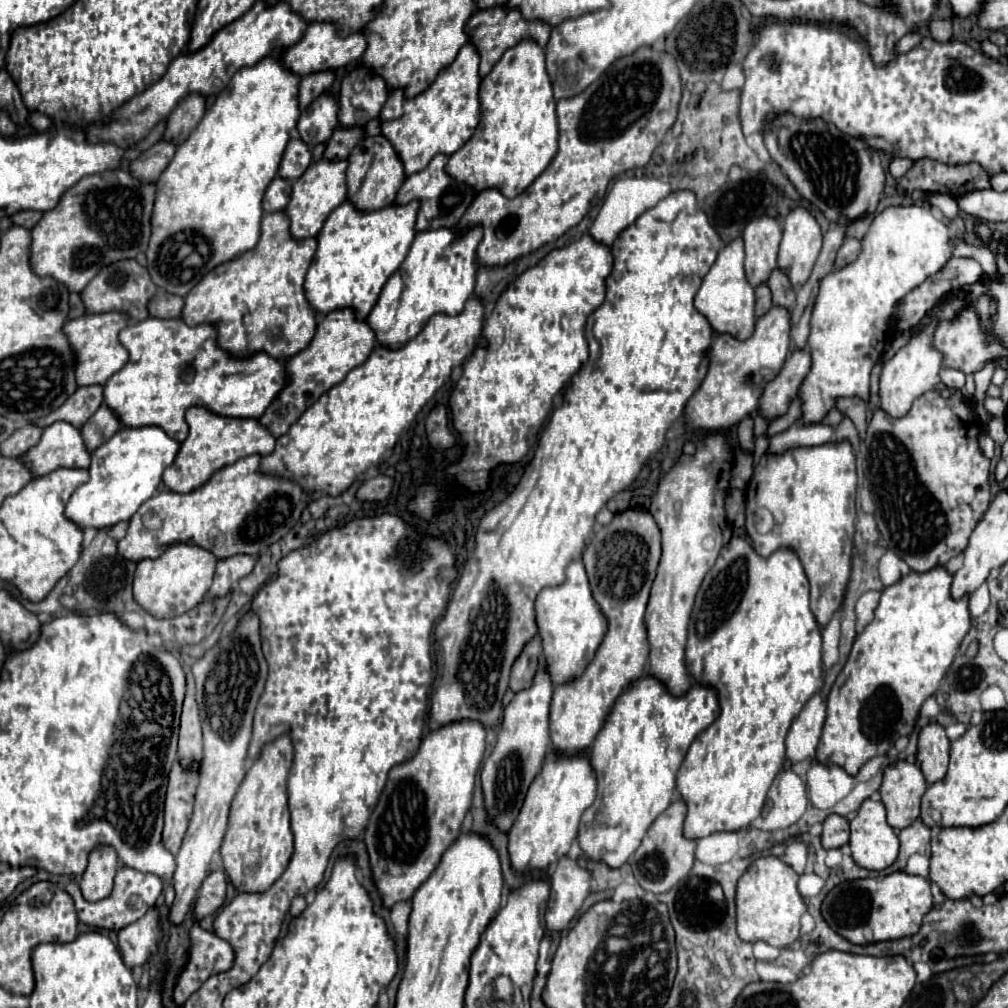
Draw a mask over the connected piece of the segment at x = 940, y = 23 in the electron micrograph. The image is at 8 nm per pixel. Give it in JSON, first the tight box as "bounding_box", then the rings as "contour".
{"bounding_box":[929,20,953,40],"contour":[[[933,20],[929,24],[929,30],[931,36],[935,36],[935,40],[947,40],[947,36],[951,34],[951,26],[953,26],[951,20]]]}

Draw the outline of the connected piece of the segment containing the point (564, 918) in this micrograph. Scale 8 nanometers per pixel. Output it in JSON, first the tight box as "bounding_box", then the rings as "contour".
{"bounding_box":[545,856,591,932],"contour":[[[563,856],[551,874],[551,894],[545,912],[547,932],[561,932],[569,926],[589,894],[591,876],[575,860]]]}

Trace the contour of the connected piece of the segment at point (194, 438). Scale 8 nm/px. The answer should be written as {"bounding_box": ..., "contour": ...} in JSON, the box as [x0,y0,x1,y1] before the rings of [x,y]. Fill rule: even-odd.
{"bounding_box":[163,406,275,492],"contour":[[[193,406],[187,410],[185,420],[189,424],[189,436],[181,444],[175,462],[163,472],[163,482],[173,492],[191,492],[203,486],[215,470],[229,466],[249,454],[271,454],[275,448],[275,436],[255,418],[229,418],[219,416],[203,406]]]}

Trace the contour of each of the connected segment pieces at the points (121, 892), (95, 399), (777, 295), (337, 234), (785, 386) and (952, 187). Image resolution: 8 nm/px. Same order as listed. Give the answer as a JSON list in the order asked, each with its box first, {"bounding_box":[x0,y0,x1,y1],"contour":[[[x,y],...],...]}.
[{"bounding_box":[65,868,163,932],"contour":[[[121,868],[115,876],[115,888],[111,892],[111,896],[99,900],[99,902],[87,902],[79,890],[79,884],[75,882],[67,882],[65,890],[69,892],[69,896],[75,900],[75,908],[79,914],[79,920],[87,926],[93,928],[103,928],[103,930],[113,930],[119,932],[121,928],[125,928],[127,924],[133,924],[135,920],[143,918],[147,914],[147,910],[151,910],[155,906],[155,900],[161,894],[161,886],[163,880],[155,874],[143,874],[137,872],[133,868]]]},{"bounding_box":[35,384,103,428],"contour":[[[101,384],[79,386],[75,390],[75,394],[71,394],[65,400],[63,408],[57,408],[55,412],[43,416],[43,420],[35,420],[35,424],[43,424],[43,428],[45,428],[47,424],[53,424],[55,420],[71,420],[71,424],[83,426],[101,404],[103,404],[103,386]]]},{"bounding_box":[767,270,795,310],"contour":[[[773,270],[773,274],[767,280],[767,286],[773,296],[773,306],[783,306],[791,310],[795,306],[795,288],[787,280],[787,276],[781,270]]]},{"bounding_box":[305,200,419,318],"contour":[[[419,200],[405,206],[391,204],[371,212],[363,212],[351,202],[343,202],[335,208],[317,236],[317,252],[307,272],[305,292],[309,304],[319,314],[353,306],[359,316],[367,318],[377,304],[385,282],[407,256],[411,240],[417,232],[417,212]]]},{"bounding_box":[759,350,811,420],"contour":[[[807,350],[791,352],[775,380],[771,380],[761,398],[759,398],[759,414],[765,420],[775,420],[783,416],[789,408],[789,404],[797,398],[799,384],[803,382],[805,374],[811,368],[811,358]]]},{"bounding_box":[897,160,991,198],"contour":[[[917,160],[905,176],[897,178],[897,190],[911,194],[915,190],[929,194],[947,194],[951,198],[961,198],[967,192],[989,190],[991,176],[981,164],[949,166],[937,160]]]}]

